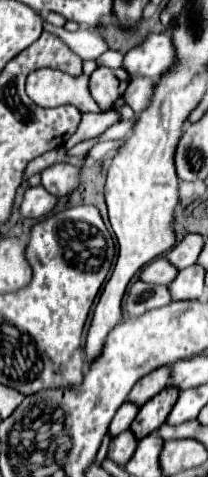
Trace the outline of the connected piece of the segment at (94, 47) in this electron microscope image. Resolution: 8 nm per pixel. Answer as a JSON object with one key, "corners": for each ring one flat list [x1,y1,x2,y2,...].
{"corners":[[44,21,44,29,52,31,54,35,60,35,64,39,66,45,74,47,74,51,82,57,82,59,98,59,102,53,108,51,108,45,106,41,102,39,100,33,92,31,92,29,86,29,86,27,80,27,76,33,68,33,66,29,62,27,52,27]]}

